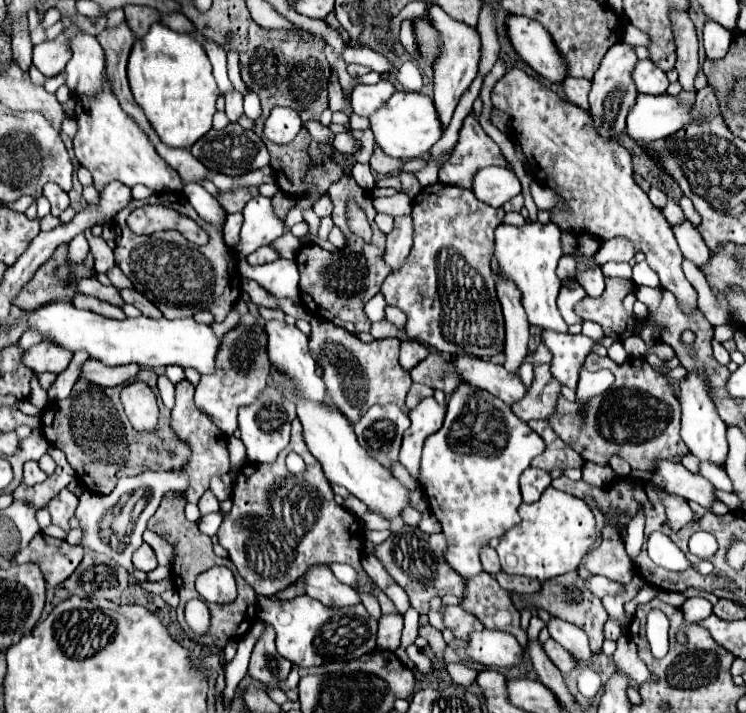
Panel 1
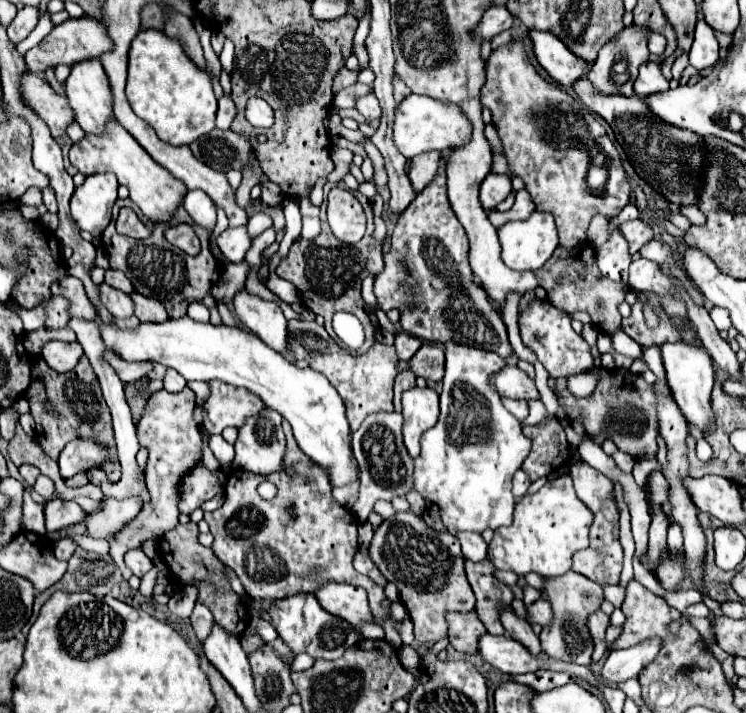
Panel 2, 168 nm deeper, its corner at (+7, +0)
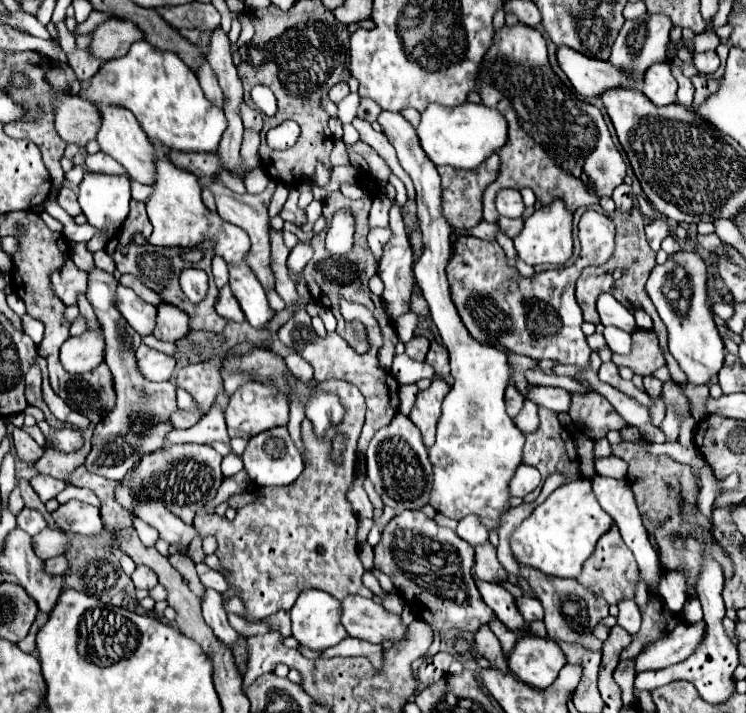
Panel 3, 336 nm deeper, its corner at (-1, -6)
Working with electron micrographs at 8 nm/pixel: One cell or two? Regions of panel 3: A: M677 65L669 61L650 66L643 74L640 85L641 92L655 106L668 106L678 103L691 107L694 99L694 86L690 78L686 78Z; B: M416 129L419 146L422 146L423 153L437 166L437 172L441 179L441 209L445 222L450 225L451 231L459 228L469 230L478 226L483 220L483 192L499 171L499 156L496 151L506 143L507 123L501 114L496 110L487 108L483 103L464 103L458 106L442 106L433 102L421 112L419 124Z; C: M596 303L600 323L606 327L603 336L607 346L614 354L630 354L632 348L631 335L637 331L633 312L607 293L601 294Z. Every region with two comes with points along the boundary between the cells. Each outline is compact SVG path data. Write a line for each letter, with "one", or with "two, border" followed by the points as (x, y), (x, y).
A: two, border (671, 64), (669, 69), (677, 84), (675, 90), (676, 102)
B: two, border (495, 153), (491, 153), (478, 165), (468, 169), (449, 164), (441, 164), (437, 167)
C: two, border (606, 327), (614, 325), (630, 335)

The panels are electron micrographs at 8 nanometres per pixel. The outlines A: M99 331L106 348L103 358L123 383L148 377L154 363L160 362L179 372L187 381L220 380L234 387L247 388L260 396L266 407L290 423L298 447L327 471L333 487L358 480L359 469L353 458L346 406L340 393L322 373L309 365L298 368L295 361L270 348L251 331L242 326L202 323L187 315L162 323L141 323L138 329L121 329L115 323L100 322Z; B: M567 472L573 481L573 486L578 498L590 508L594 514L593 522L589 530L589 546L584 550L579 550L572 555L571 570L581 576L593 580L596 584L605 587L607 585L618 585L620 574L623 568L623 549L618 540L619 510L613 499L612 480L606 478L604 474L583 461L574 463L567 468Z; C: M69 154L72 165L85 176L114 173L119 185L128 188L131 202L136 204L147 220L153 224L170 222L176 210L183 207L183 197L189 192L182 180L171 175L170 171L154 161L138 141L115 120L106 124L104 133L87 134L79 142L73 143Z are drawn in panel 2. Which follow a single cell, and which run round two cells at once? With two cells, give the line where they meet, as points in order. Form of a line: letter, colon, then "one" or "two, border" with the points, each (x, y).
A: two, border (106, 349), (112, 350), (124, 359), (134, 361), (148, 360), (153, 363)
B: one
C: one

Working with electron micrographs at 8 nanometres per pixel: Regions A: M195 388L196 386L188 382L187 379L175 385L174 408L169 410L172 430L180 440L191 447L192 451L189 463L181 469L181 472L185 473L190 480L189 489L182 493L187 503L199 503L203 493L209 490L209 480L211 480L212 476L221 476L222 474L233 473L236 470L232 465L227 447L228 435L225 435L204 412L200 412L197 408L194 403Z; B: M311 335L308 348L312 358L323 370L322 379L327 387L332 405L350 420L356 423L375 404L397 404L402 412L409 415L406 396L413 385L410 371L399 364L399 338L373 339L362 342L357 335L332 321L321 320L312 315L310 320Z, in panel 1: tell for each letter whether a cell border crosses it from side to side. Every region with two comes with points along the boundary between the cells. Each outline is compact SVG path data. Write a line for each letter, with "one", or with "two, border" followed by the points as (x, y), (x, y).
A: one
B: one

